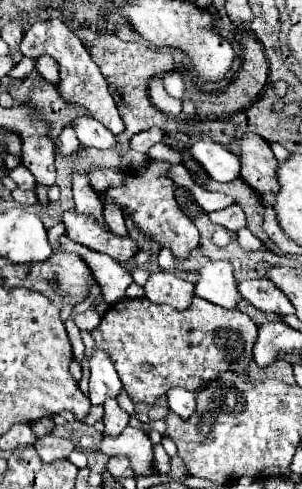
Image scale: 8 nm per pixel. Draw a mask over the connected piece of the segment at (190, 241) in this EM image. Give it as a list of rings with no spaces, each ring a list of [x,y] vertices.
[[[150,162],[142,170],[126,172],[126,184],[120,188],[108,188],[104,194],[120,208],[128,210],[142,232],[158,240],[162,246],[168,246],[176,258],[186,258],[194,248],[198,248],[200,234],[192,218],[188,218],[174,200],[174,184],[164,176],[168,172],[168,166],[168,162]]]

